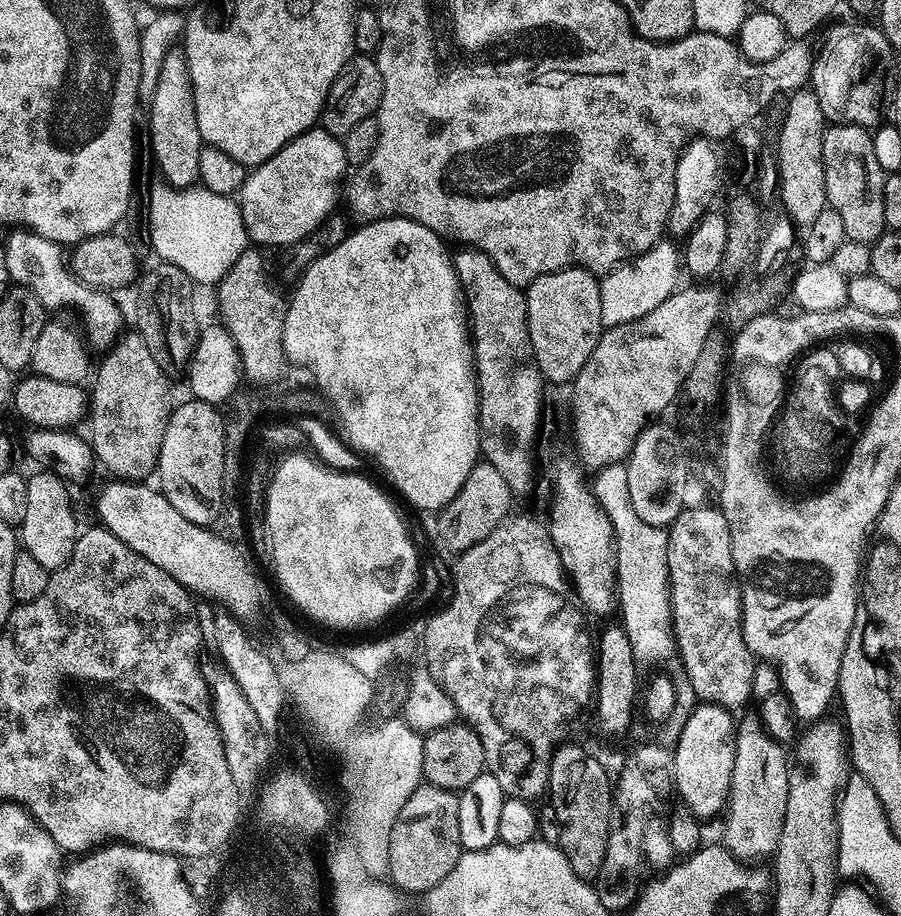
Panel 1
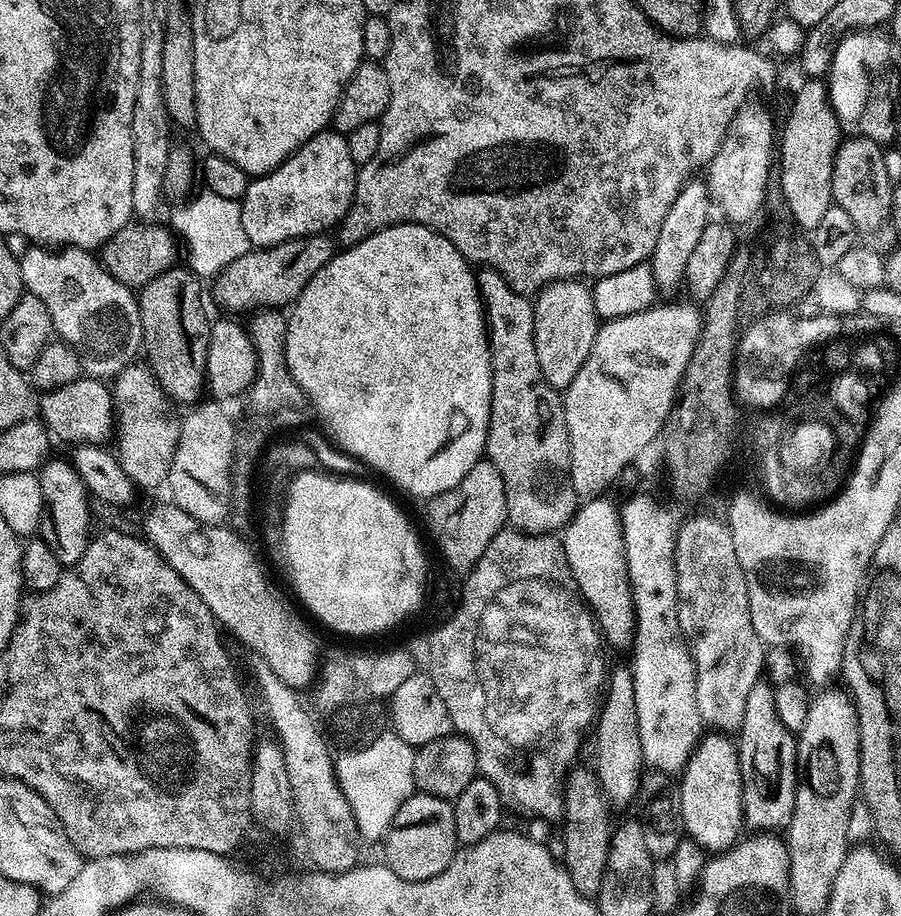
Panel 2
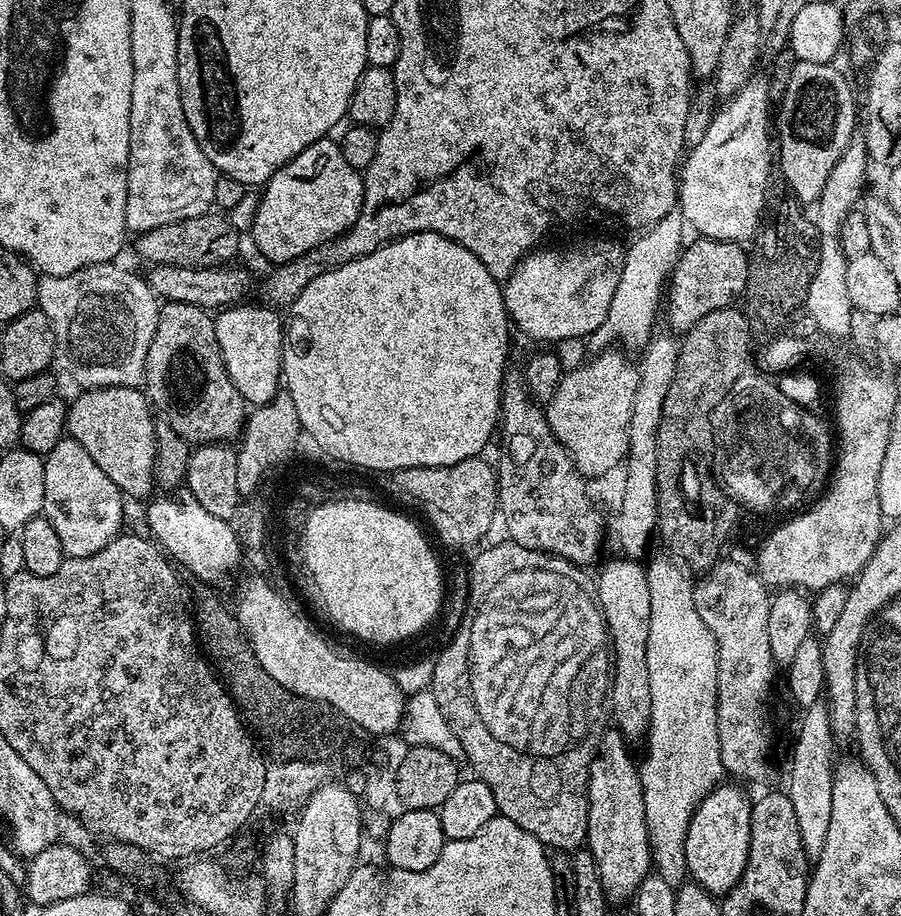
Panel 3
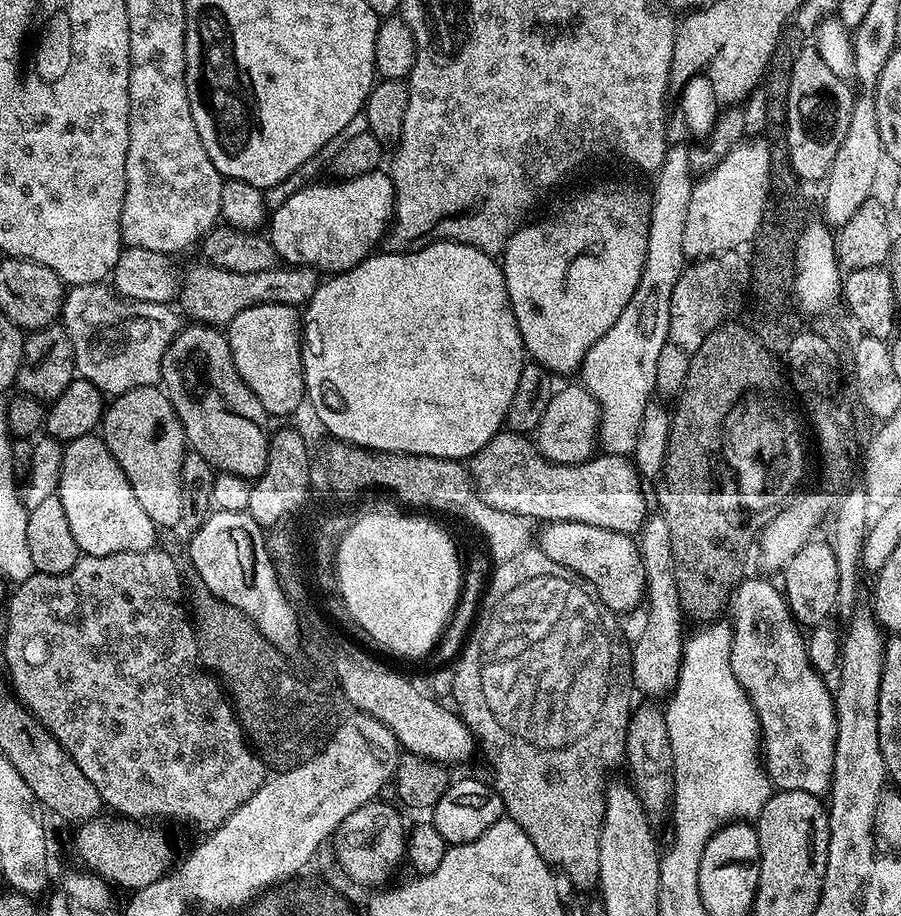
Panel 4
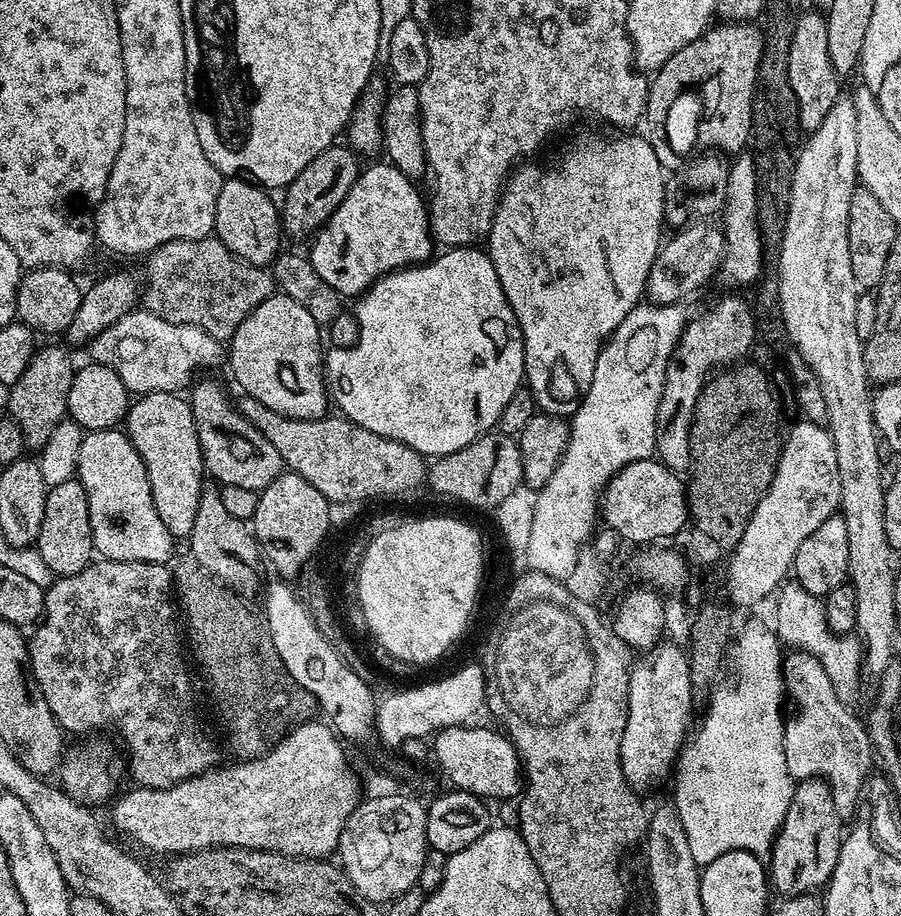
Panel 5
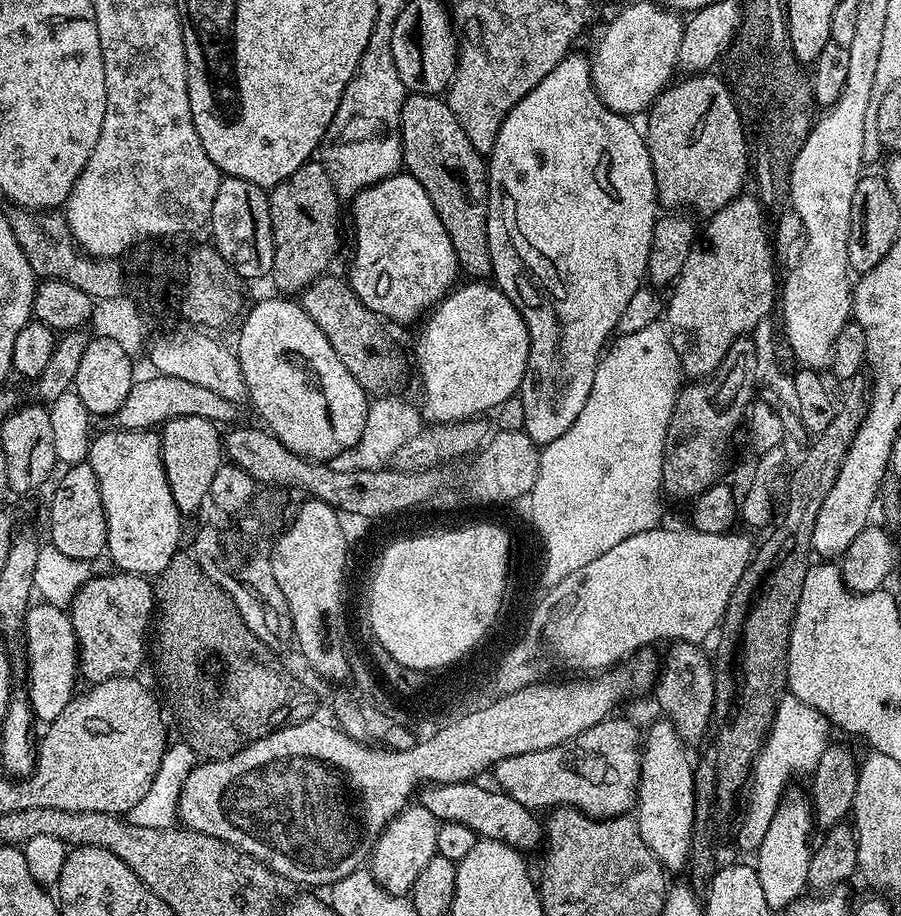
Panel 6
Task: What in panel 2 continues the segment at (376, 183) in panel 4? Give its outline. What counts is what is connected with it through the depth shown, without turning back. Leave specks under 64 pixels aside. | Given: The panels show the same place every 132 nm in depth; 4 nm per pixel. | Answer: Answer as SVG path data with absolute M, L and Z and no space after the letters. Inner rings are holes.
M325 130L306 141L293 156L287 156L273 172L249 179L244 199L240 201L242 226L246 230L249 245L253 249L263 250L278 246L287 240L319 236L335 229L352 204L357 171L358 165L350 158L347 135L335 130Z

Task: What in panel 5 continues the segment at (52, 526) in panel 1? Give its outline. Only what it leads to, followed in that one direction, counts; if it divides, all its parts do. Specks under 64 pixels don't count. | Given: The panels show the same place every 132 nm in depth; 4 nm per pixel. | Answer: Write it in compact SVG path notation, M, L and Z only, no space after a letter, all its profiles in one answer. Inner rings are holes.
M116 428L88 432L82 442L82 450L78 450L76 476L86 490L86 498L90 506L92 546L103 559L122 562L158 562L159 564L168 564L173 559L174 538L166 530L162 518L158 518L146 466L127 434Z

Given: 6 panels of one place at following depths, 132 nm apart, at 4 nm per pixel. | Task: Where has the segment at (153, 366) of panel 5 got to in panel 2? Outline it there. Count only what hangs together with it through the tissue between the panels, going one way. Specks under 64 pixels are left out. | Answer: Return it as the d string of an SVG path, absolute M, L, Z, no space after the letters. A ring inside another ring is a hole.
M28 246L24 256L19 257L22 282L27 295L42 298L46 310L50 310L52 331L64 344L71 348L77 358L79 371L88 378L115 378L124 368L137 363L142 352L144 331L140 317L140 301L137 293L118 278L108 273L99 259L96 260L87 248L61 247L49 251L44 246Z

